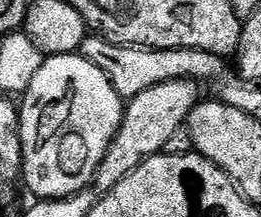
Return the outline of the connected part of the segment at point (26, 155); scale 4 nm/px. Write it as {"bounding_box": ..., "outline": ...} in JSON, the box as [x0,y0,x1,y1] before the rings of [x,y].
{"bounding_box":[20,53,124,201],"outline":[[[78,53],[46,57],[20,101],[20,177],[23,182],[26,180],[27,187],[35,193],[33,196],[43,201],[55,201],[61,197],[71,197],[81,189],[88,188],[112,139],[118,134],[123,112],[124,99],[114,90],[108,75],[104,75],[100,67],[92,67],[92,63],[88,63],[88,59]]]}

